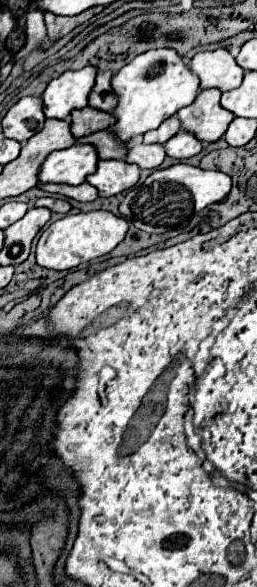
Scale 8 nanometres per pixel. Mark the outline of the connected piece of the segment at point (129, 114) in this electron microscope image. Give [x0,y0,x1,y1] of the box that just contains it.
[110,48,200,142]

